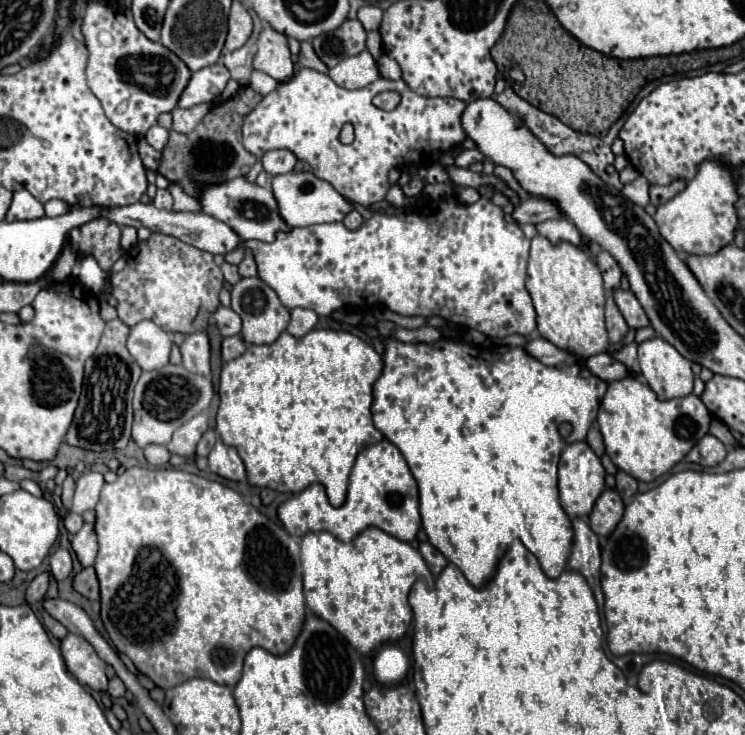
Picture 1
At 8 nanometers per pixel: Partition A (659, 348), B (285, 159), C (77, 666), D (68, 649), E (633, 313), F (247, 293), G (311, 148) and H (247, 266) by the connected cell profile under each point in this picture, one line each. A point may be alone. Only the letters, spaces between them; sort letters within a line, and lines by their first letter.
A
B
C D
E
F
G
H

